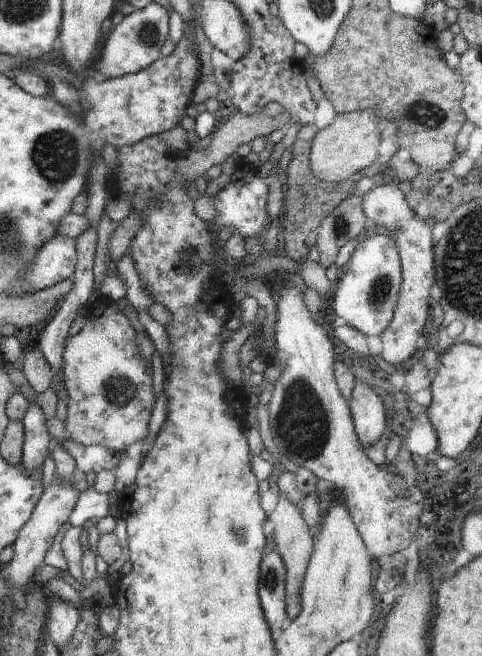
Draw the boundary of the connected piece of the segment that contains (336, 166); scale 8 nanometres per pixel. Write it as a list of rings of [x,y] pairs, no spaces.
[[[377,109],[340,113],[334,122],[323,129],[319,129],[311,142],[309,154],[309,168],[313,175],[320,180],[342,182],[354,173],[377,162],[380,133],[384,124],[379,118]]]

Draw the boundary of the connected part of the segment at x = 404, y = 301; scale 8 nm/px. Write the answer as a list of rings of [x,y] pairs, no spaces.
[[[392,182],[389,185],[377,186],[373,192],[364,194],[362,208],[372,227],[385,226],[390,229],[390,238],[397,244],[401,260],[403,281],[396,312],[388,328],[380,336],[382,358],[398,367],[414,354],[416,340],[424,332],[430,316],[430,289],[435,283],[432,227],[408,207],[404,193]]]

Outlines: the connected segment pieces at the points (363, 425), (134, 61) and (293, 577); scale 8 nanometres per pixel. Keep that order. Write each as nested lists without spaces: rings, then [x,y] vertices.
[[[355,386],[348,403],[356,436],[365,450],[382,438],[387,412],[371,386]]]
[[[152,2],[144,9],[134,9],[134,13],[125,16],[122,22],[111,31],[100,58],[94,62],[96,67],[92,72],[92,77],[108,80],[115,79],[124,75],[134,74],[149,67],[154,61],[161,57],[160,49],[164,46],[164,42],[169,39],[169,14],[165,8],[155,2]]]
[[[284,495],[280,496],[274,512],[267,515],[267,518],[274,522],[274,547],[285,564],[285,603],[287,606],[287,618],[291,622],[301,611],[301,588],[313,551],[314,534],[306,524],[301,510]]]

